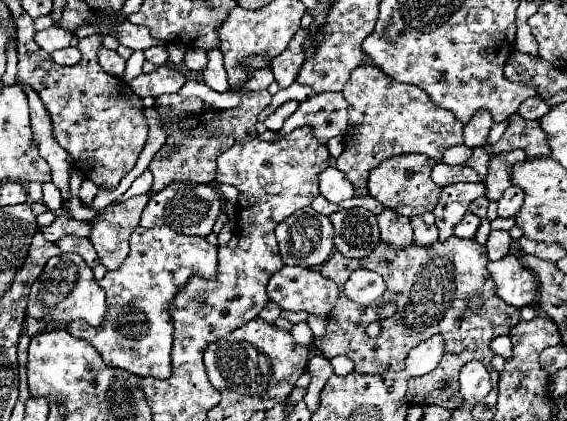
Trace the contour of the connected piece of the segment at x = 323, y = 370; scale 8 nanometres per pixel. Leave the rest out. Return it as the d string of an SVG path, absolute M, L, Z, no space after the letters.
M317 353L317 355L313 355L313 357L309 359L307 371L311 373L311 383L309 383L309 393L311 393L311 397L309 397L309 393L307 393L307 395L305 395L305 401L309 403L311 399L315 399L313 395L317 395L317 399L319 399L319 393L321 393L325 381L333 375L333 367L331 367L331 363L329 363L329 359L327 359L325 355Z

